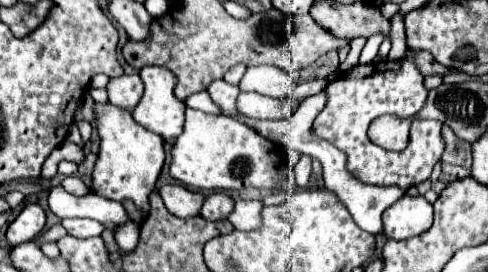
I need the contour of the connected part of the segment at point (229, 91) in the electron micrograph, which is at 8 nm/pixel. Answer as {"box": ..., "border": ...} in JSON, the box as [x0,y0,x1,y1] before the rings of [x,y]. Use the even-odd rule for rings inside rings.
{"box":[208,79,240,115],"border":[[[218,79],[218,81],[210,83],[208,95],[210,95],[210,99],[222,109],[224,115],[236,115],[236,113],[238,113],[238,109],[236,109],[236,99],[238,99],[238,95],[240,95],[240,87],[230,85],[230,83],[226,83],[224,79]]]}

